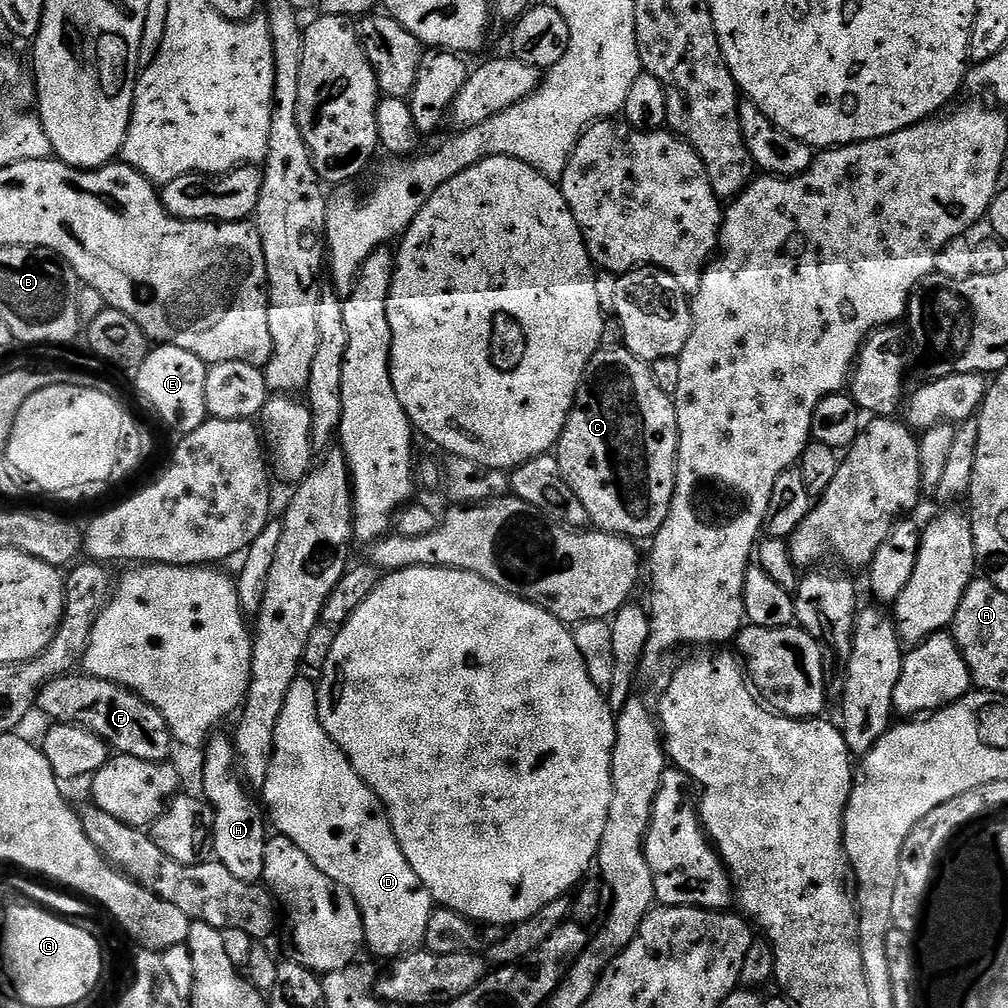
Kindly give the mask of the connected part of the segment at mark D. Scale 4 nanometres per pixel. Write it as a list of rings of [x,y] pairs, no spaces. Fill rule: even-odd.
[[[298,678],[292,683],[290,694],[286,694],[286,706],[282,706],[282,718],[278,718],[276,752],[262,789],[263,803],[270,809],[274,828],[276,823],[275,831],[290,838],[290,842],[294,842],[294,846],[298,846],[298,850],[302,850],[302,854],[306,854],[326,878],[352,895],[362,918],[366,948],[376,956],[399,958],[423,945],[426,922],[430,922],[434,907],[432,895],[422,886],[418,874],[414,874],[414,866],[406,862],[406,854],[402,854],[398,838],[394,838],[384,803],[370,786],[366,786],[366,782],[362,782],[358,770],[350,766],[334,738],[326,734],[318,714],[317,685],[304,679]]]

